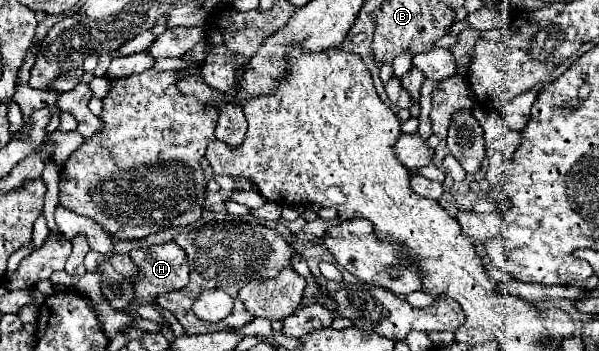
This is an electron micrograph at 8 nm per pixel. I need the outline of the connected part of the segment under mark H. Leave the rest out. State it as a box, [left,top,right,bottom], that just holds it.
[129,242,189,304]

